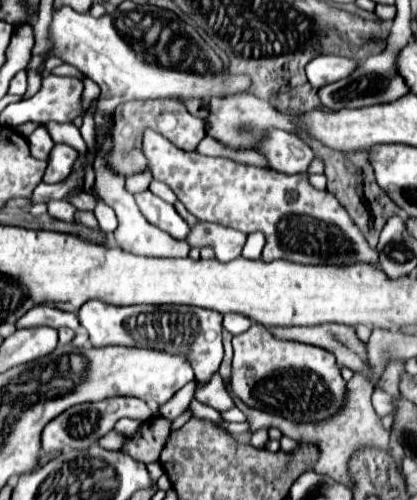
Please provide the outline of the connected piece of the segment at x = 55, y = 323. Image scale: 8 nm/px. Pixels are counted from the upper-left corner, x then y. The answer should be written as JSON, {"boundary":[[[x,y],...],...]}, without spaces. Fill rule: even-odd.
{"boundary":[[[38,305],[34,309],[30,309],[30,313],[26,313],[22,319],[18,319],[16,329],[28,329],[28,327],[70,327],[70,329],[78,329],[78,315],[76,313],[68,313],[68,311],[60,311],[54,309],[50,305]]]}

